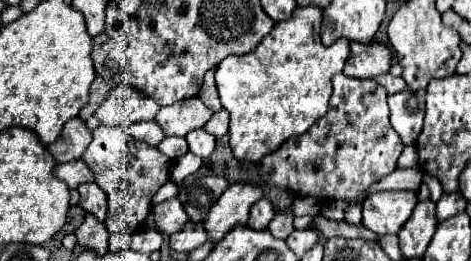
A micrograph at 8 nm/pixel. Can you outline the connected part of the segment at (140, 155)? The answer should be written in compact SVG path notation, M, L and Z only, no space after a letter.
M98 126L92 132L92 142L88 144L82 160L90 166L96 176L96 184L108 196L108 216L104 224L110 234L138 230L148 216L152 196L170 180L170 158L158 148L132 138L120 126Z

